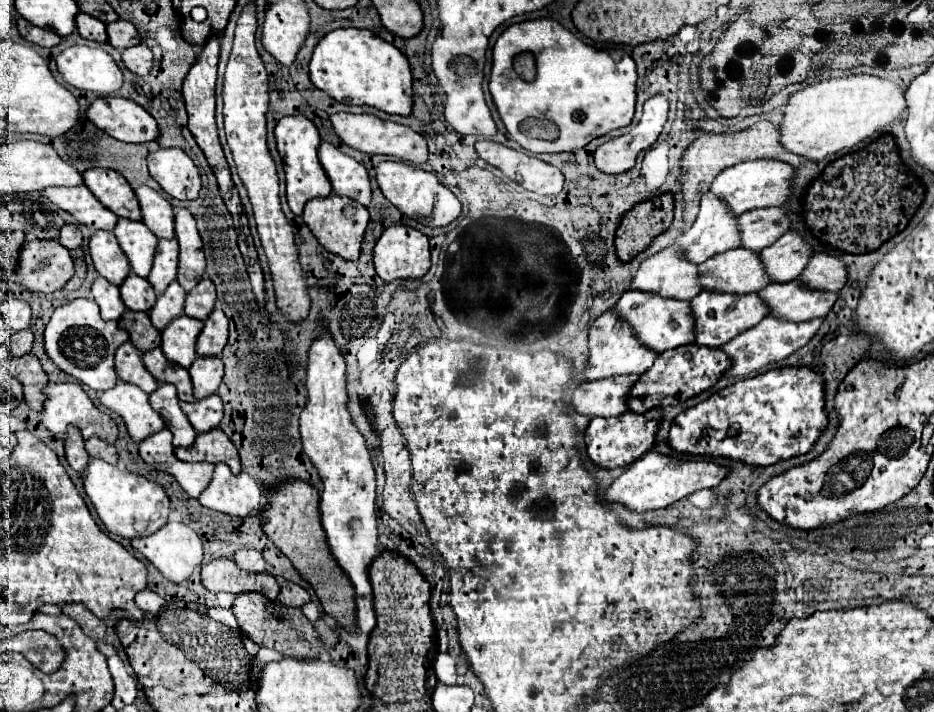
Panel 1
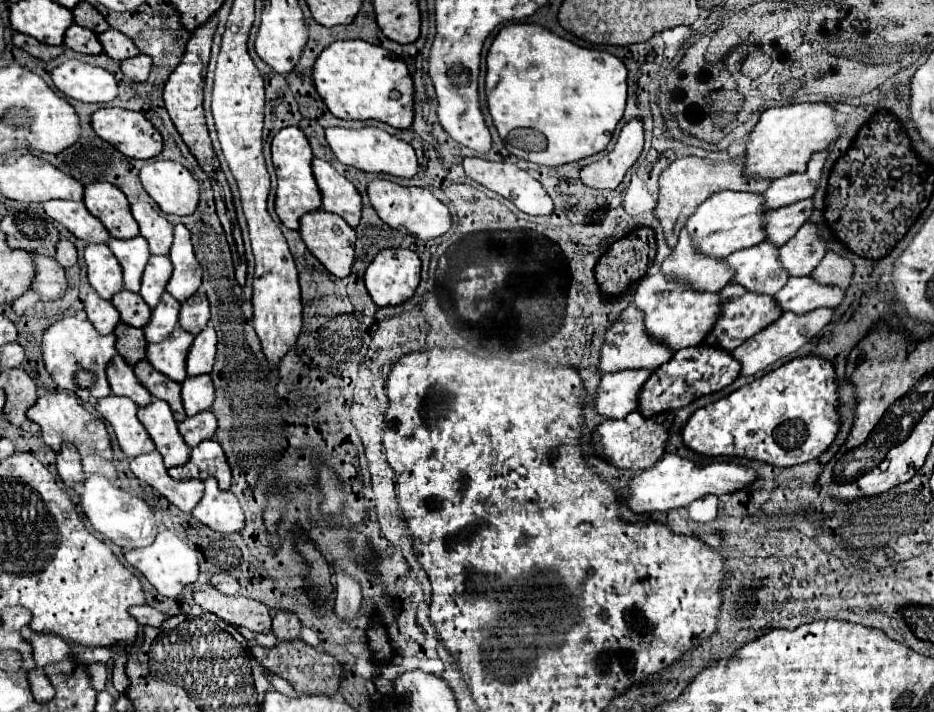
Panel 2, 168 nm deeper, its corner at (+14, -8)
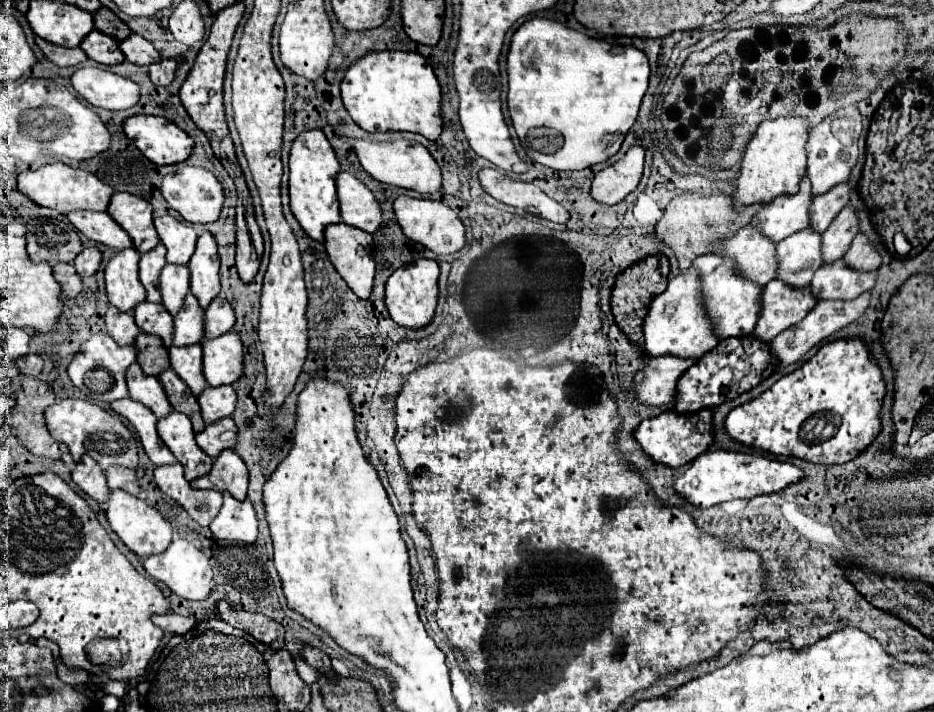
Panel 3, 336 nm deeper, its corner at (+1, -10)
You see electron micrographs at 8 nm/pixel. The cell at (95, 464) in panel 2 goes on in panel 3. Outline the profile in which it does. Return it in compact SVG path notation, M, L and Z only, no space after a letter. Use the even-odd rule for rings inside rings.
M109 466L105 470L105 476L107 476L107 484L109 488L121 488L129 494L137 494L139 492L139 484L137 484L137 478L135 478L135 470L131 468L125 468L125 466Z

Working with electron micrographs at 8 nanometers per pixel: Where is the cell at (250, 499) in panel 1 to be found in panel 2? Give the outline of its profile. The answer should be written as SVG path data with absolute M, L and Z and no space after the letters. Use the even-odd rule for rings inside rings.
M214 478L206 480L204 484L206 492L200 504L194 508L192 516L214 532L220 534L240 532L244 528L244 512L240 508L238 498L232 492L220 490Z

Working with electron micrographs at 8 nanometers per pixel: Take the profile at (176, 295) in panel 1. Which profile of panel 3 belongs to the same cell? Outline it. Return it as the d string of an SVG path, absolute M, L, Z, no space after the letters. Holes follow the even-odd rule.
M187 294L183 308L175 316L173 344L189 346L201 340L203 340L203 308L197 304L197 298L193 294Z

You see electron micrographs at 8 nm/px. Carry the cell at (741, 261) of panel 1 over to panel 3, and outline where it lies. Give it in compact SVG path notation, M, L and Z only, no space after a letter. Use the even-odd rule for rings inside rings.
M807 228L779 242L775 250L775 278L799 290L809 286L815 270L823 264L819 246L819 234L811 234Z

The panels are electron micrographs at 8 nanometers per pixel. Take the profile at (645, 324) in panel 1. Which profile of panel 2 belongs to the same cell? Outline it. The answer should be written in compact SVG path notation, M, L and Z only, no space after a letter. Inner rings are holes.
M662 272L646 276L638 284L632 302L644 310L644 324L648 334L664 342L674 352L680 348L698 346L702 340L706 340L706 332L714 328L714 320L718 320L718 312L722 312L722 300L718 300L718 294L694 292L682 288L682 284L670 284Z

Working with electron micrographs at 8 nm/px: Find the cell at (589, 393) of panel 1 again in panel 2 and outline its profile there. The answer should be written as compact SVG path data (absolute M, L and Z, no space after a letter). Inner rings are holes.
M646 370L606 374L596 396L596 410L606 418L626 418L638 408L638 392L650 374Z

